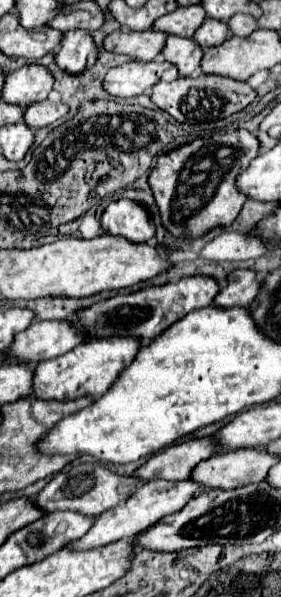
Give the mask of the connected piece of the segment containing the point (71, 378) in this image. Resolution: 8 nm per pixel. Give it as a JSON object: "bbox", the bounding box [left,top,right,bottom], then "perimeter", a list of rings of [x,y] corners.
{"bbox":[33,336,141,400],"perimeter":[[[133,336],[95,338],[91,342],[79,344],[63,356],[39,362],[33,378],[35,396],[43,400],[73,400],[79,396],[101,398],[109,390],[109,386],[119,378],[119,374],[135,360],[139,348],[141,340]]]}

